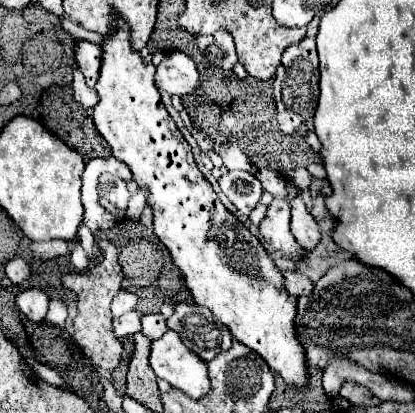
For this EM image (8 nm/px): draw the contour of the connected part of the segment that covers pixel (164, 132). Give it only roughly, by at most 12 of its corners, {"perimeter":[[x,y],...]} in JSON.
{"perimeter":[[129,28],[93,120],[195,304],[305,386],[297,298],[221,204]]}

